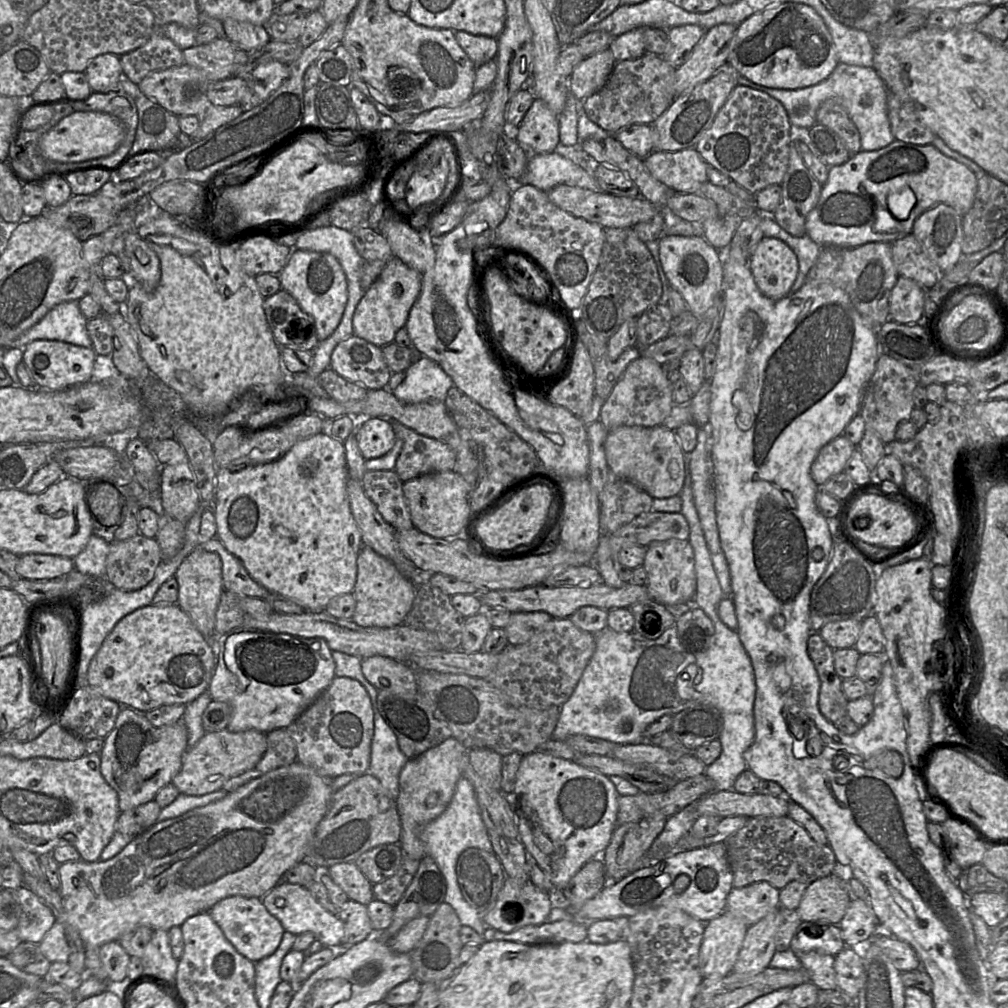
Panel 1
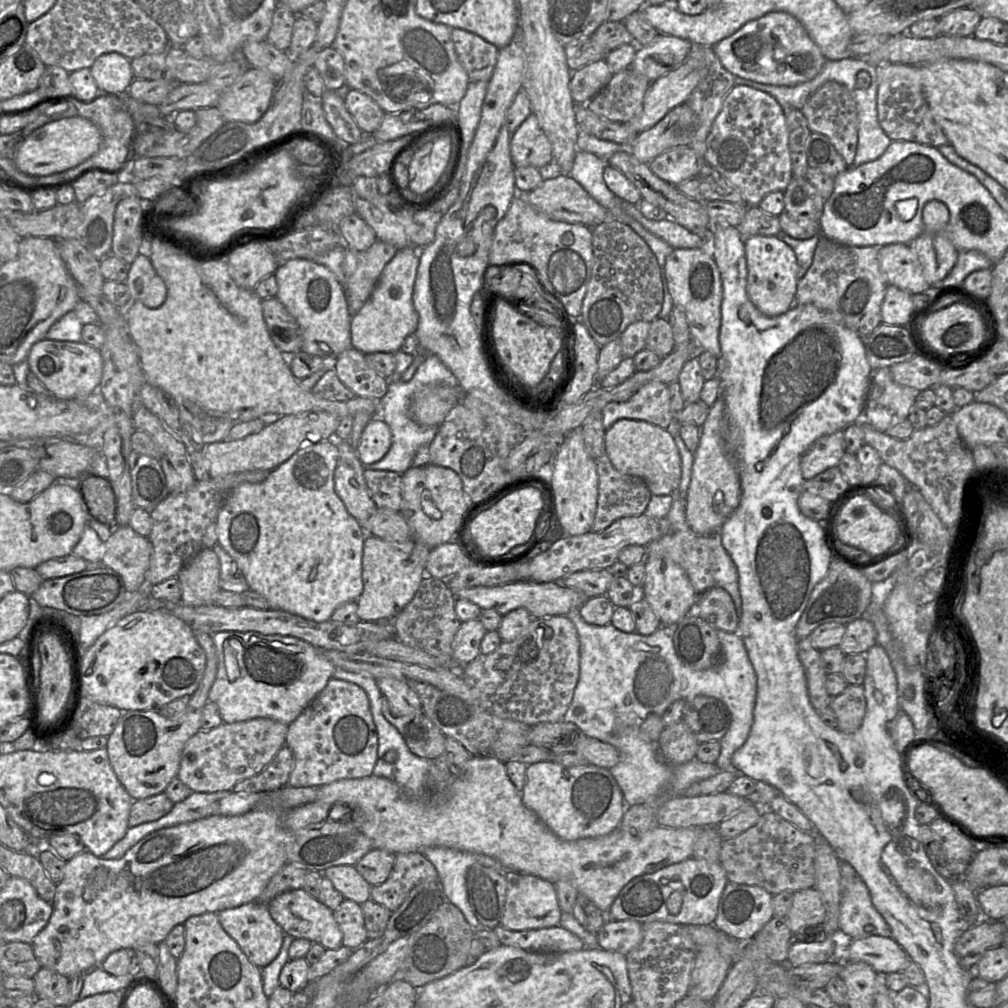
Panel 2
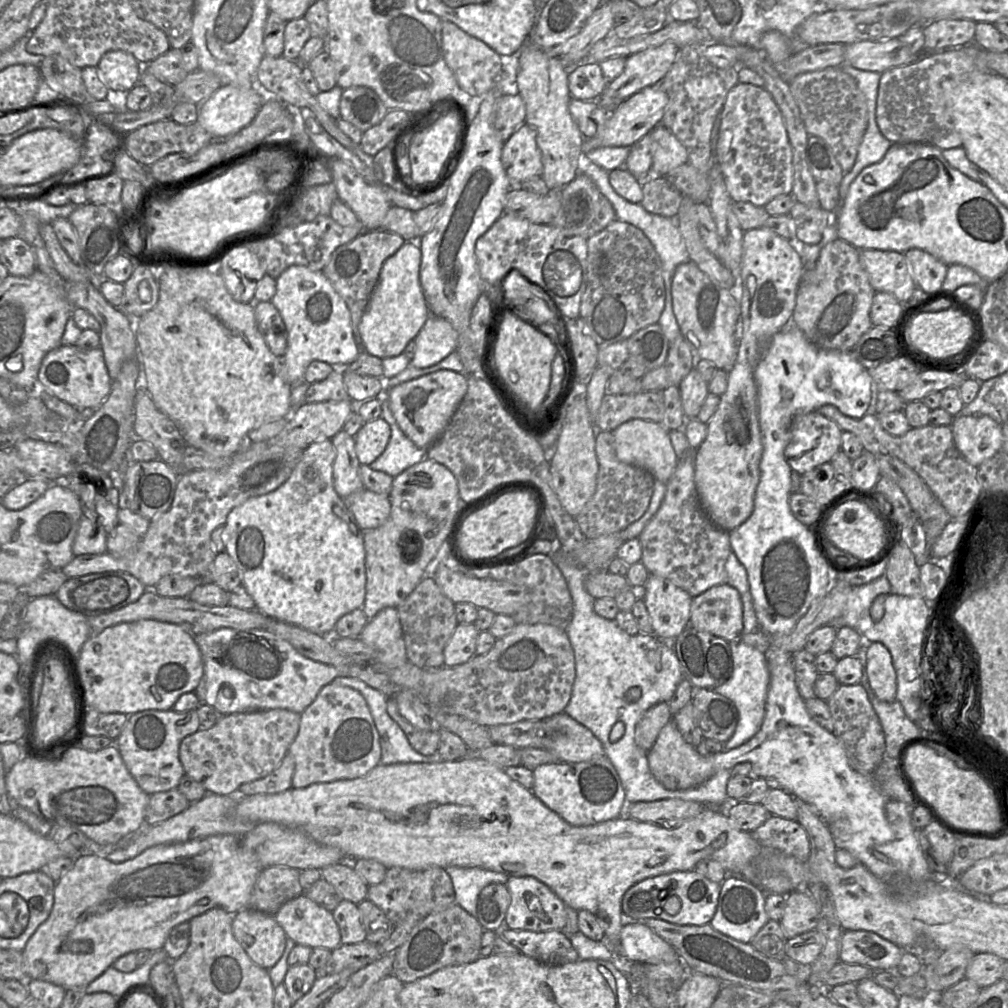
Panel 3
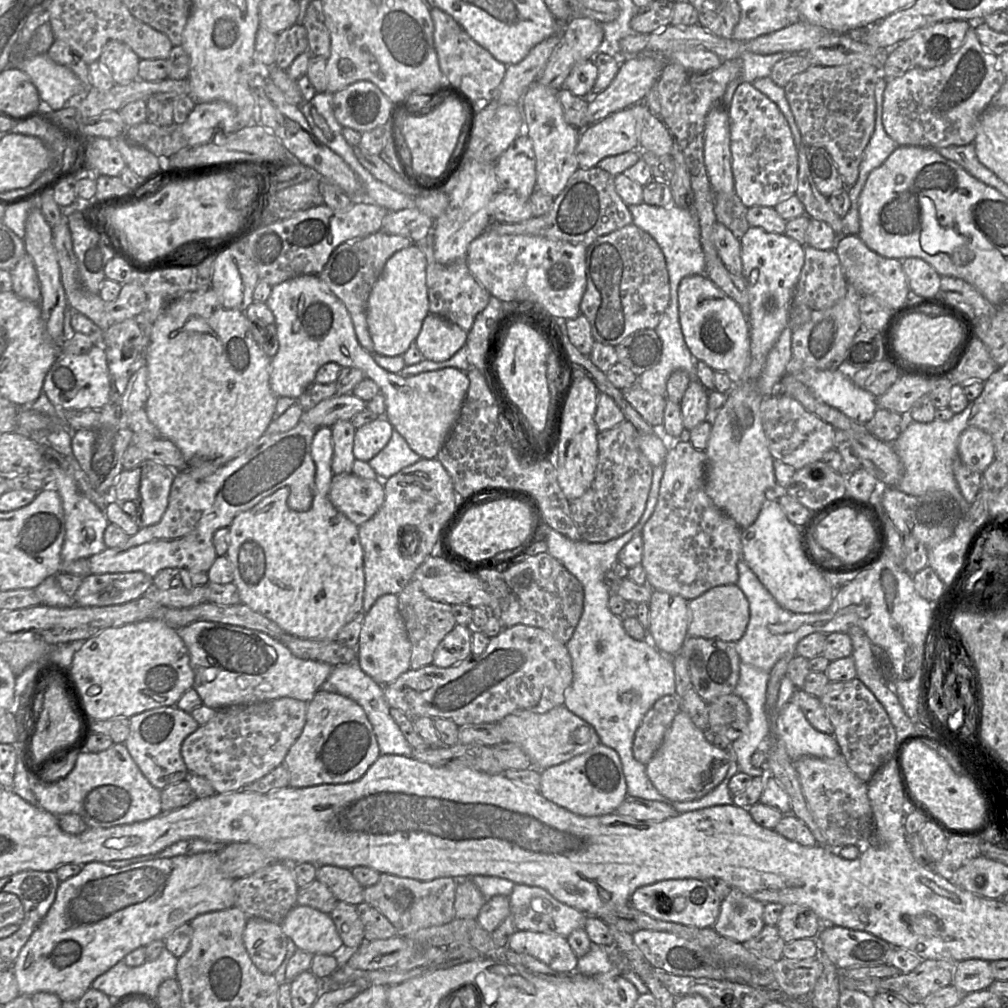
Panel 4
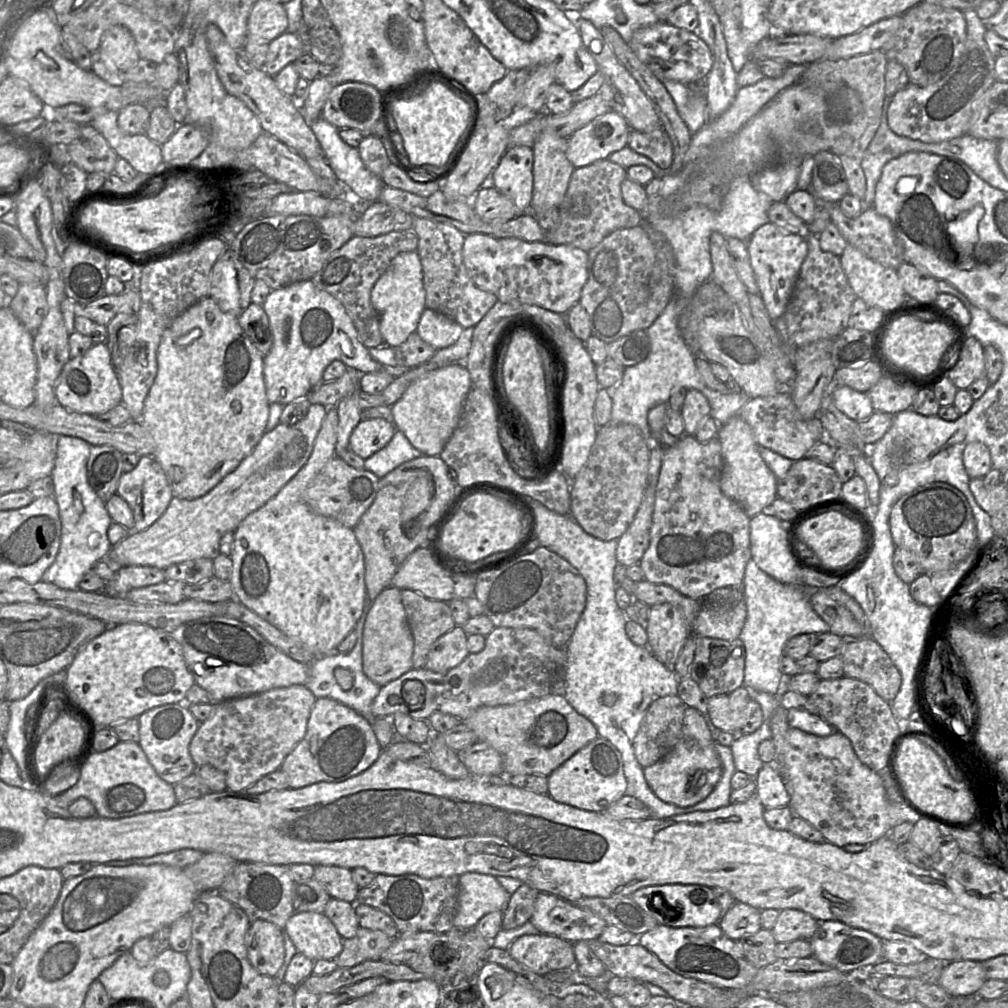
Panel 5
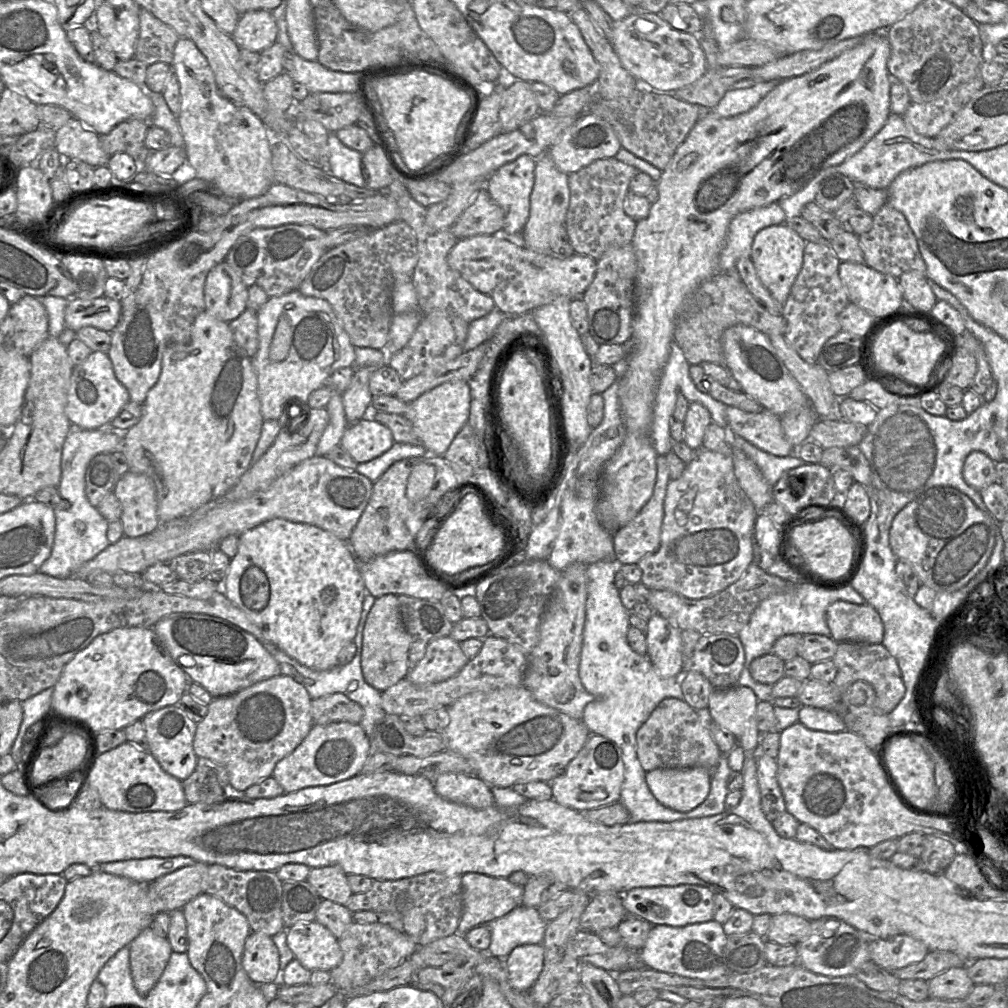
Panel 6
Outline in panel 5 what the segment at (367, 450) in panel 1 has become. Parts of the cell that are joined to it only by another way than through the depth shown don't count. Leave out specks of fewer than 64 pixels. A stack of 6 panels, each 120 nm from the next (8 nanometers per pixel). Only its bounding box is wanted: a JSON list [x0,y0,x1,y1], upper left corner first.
[349,418,395,460]

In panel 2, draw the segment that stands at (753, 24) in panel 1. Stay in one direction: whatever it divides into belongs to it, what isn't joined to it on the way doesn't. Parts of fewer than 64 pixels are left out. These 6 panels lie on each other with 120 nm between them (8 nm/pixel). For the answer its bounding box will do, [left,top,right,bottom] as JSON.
[714,12,827,86]

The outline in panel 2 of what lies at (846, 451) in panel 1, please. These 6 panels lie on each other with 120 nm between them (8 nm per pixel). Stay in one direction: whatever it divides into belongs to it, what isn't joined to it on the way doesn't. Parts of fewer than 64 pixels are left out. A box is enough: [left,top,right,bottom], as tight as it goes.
[801,431,845,481]

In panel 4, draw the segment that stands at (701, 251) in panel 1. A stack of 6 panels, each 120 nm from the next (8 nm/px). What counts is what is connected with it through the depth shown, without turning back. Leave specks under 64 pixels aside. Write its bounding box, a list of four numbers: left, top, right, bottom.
[678,274,751,383]

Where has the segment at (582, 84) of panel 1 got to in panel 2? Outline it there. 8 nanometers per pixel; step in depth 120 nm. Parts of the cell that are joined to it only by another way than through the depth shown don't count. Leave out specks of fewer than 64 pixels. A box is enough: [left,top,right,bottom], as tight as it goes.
[570,59,613,105]

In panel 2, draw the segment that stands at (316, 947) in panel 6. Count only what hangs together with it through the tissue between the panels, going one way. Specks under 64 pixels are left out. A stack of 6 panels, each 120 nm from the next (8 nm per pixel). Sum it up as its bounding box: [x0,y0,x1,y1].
[267,889,342,950]

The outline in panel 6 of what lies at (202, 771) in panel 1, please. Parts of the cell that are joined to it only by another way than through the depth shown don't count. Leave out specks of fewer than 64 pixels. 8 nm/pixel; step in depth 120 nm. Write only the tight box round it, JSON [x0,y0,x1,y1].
[193,674,314,793]

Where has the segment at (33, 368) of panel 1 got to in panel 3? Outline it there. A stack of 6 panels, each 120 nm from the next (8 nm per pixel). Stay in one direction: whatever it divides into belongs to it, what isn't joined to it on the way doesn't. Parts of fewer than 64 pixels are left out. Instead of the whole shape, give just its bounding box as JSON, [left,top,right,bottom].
[38,345,111,419]

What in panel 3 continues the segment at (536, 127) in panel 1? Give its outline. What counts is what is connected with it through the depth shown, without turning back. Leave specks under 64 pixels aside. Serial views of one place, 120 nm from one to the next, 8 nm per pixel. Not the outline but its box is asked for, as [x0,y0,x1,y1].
[501,122,543,184]

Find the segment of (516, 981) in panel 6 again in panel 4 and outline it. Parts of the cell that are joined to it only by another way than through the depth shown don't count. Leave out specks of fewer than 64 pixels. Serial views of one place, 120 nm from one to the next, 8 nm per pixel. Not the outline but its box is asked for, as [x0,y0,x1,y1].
[507,930,578,973]

